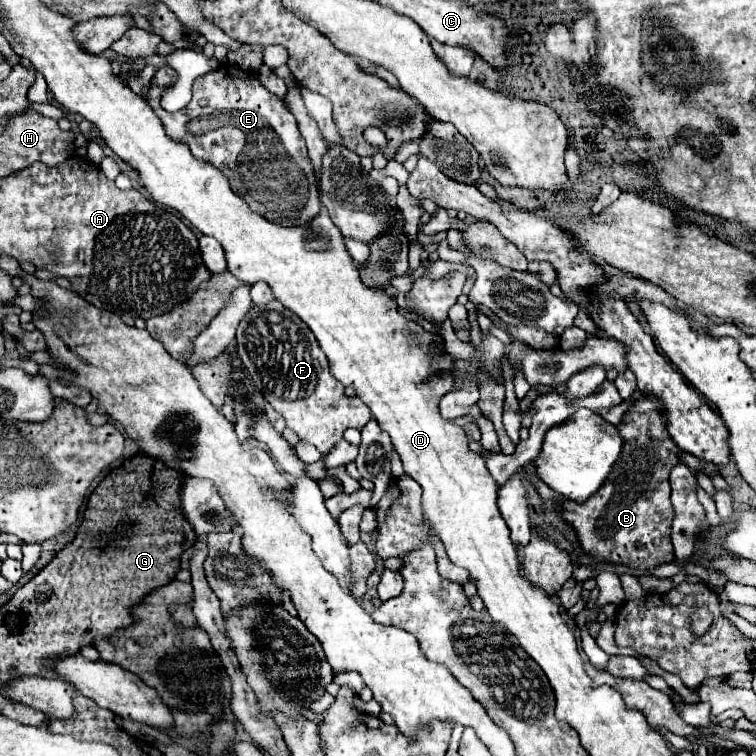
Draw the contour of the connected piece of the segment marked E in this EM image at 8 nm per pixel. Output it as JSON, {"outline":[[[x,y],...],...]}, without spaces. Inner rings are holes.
{"outline":[[[221,64],[217,70],[211,70],[195,80],[193,100],[183,110],[169,114],[161,108],[159,98],[161,98],[161,92],[165,90],[165,86],[169,86],[177,78],[177,74],[173,68],[161,66],[151,80],[151,88],[149,88],[145,100],[153,108],[153,112],[163,120],[167,134],[175,140],[187,142],[193,156],[207,160],[207,162],[215,164],[219,170],[223,170],[223,174],[231,182],[231,188],[235,190],[235,194],[239,194],[249,204],[249,208],[253,212],[259,212],[267,220],[277,222],[281,226],[307,224],[309,220],[313,220],[319,214],[321,202],[319,202],[319,194],[317,194],[313,166],[307,156],[305,140],[297,128],[295,116],[287,110],[285,102],[281,98],[277,98],[275,94],[271,94],[255,76],[257,76],[255,72],[245,72],[239,66]]]}

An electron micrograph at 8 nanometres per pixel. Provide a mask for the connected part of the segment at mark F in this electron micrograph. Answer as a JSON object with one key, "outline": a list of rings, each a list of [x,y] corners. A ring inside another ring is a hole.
{"outline":[[[277,300],[269,302],[263,310],[259,310],[259,306],[251,308],[247,316],[241,320],[237,328],[237,354],[245,370],[249,372],[255,388],[285,418],[287,428],[295,430],[303,442],[317,446],[321,454],[327,454],[331,446],[335,446],[335,442],[343,438],[343,432],[347,428],[361,430],[371,418],[371,410],[359,398],[347,398],[343,394],[345,386],[329,372],[329,362],[321,352],[317,338],[313,336],[309,326],[297,314],[291,314],[291,310],[287,310]]]}

